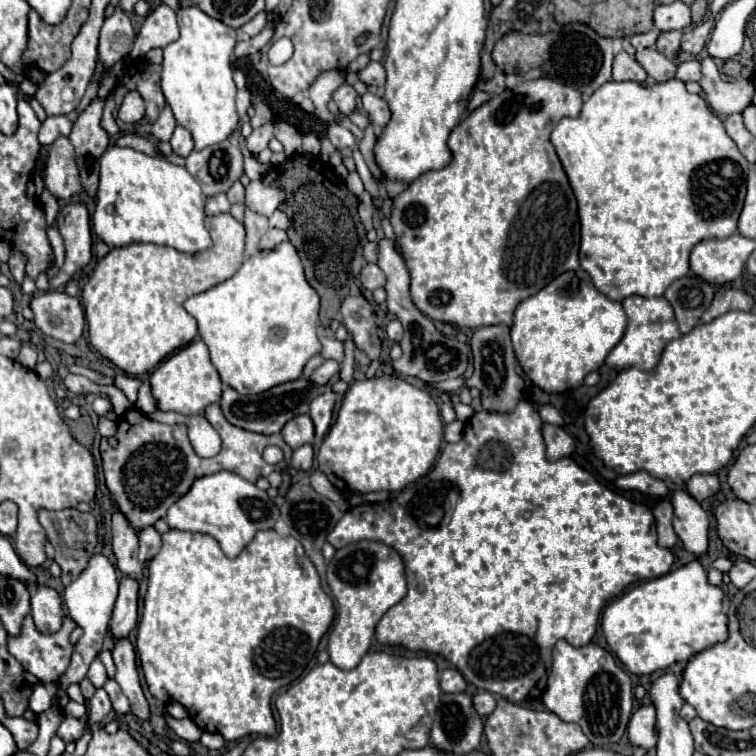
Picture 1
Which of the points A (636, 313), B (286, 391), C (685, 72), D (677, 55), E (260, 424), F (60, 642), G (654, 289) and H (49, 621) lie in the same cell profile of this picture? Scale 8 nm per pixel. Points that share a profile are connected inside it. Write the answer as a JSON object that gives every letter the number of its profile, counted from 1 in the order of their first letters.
{"A":1,"B":2,"C":3,"D":4,"E":2,"F":5,"G":6,"H":7}

